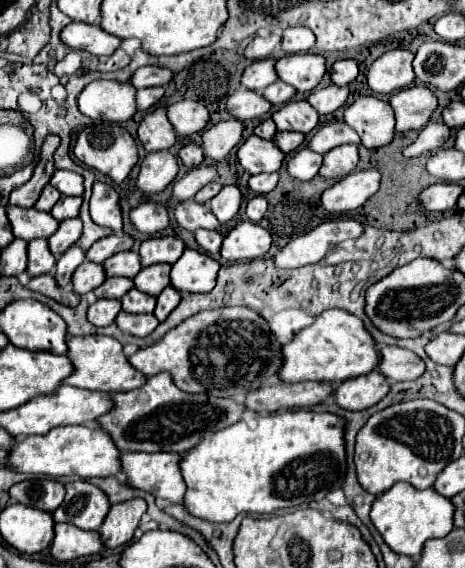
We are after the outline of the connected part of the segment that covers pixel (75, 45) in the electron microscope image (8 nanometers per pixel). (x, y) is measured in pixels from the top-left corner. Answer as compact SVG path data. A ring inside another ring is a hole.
M67 24L61 30L61 42L73 50L85 50L93 56L109 56L117 50L121 40L101 32L101 28L91 24Z

